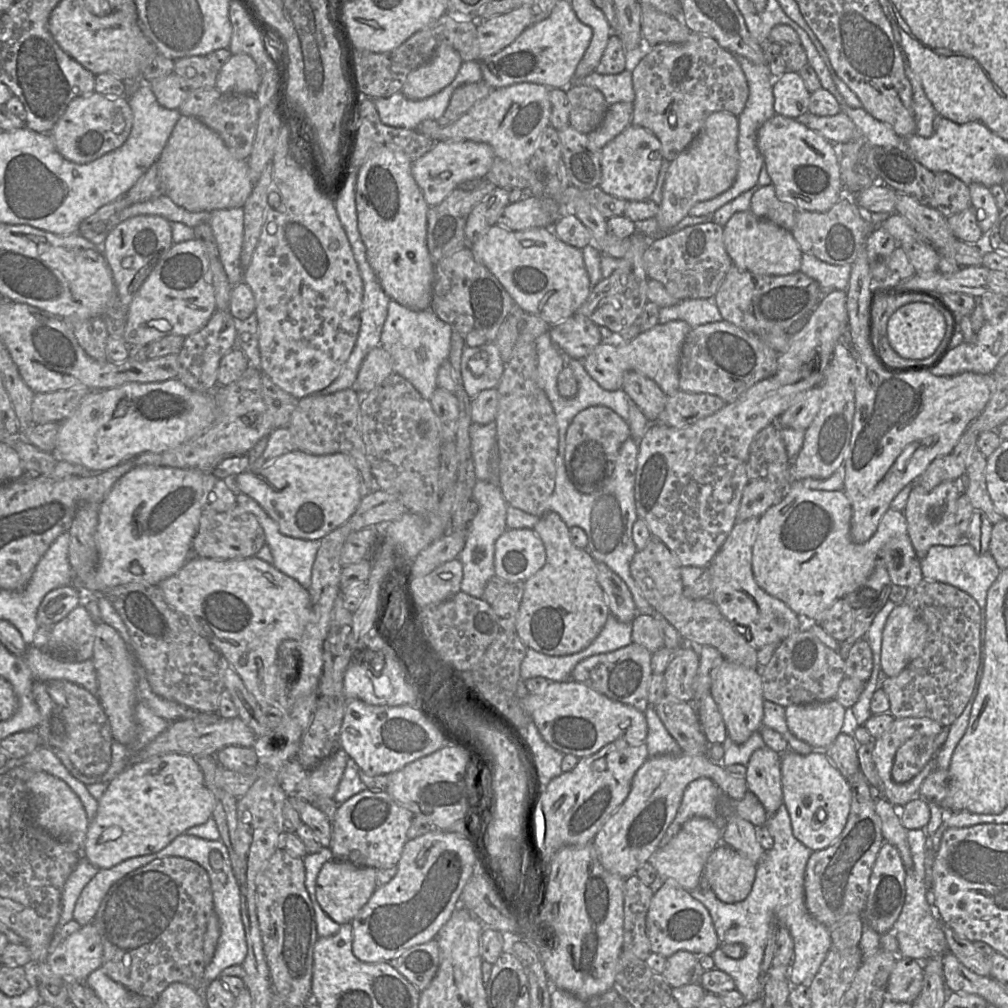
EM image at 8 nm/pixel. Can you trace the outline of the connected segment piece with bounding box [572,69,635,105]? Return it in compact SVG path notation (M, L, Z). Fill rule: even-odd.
M628 69L618 74L599 74L593 71L578 80L574 80L572 84L583 84L598 89L609 105L617 102L633 103L635 98L632 72Z

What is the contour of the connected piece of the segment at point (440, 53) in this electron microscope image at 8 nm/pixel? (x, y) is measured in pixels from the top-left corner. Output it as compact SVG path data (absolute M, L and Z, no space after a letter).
M440 45L430 60L409 73L401 92L411 100L428 98L454 80L462 63L451 45Z

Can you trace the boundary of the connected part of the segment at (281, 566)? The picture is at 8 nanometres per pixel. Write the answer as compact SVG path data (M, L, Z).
M237 492L236 501L239 506L254 514L259 521L265 542L273 557L272 565L308 590L320 541L293 538L282 534L278 524L254 499L244 493Z

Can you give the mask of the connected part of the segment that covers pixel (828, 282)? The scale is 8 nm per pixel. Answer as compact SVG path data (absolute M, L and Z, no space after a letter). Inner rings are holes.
M803 253L800 270L817 281L825 296L833 290L845 290L848 287L851 265L833 265L824 262L812 254Z

